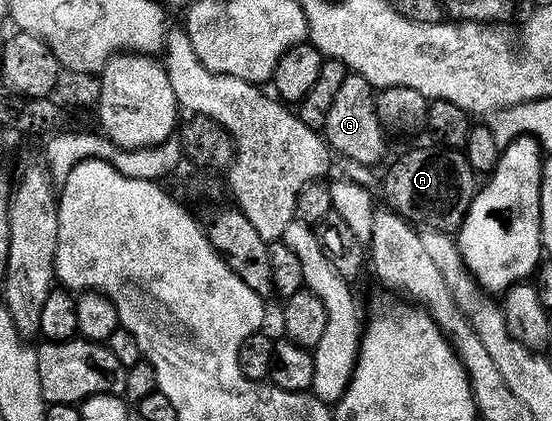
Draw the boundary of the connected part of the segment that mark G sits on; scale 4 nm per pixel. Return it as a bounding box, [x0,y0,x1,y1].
[323,74,387,166]

